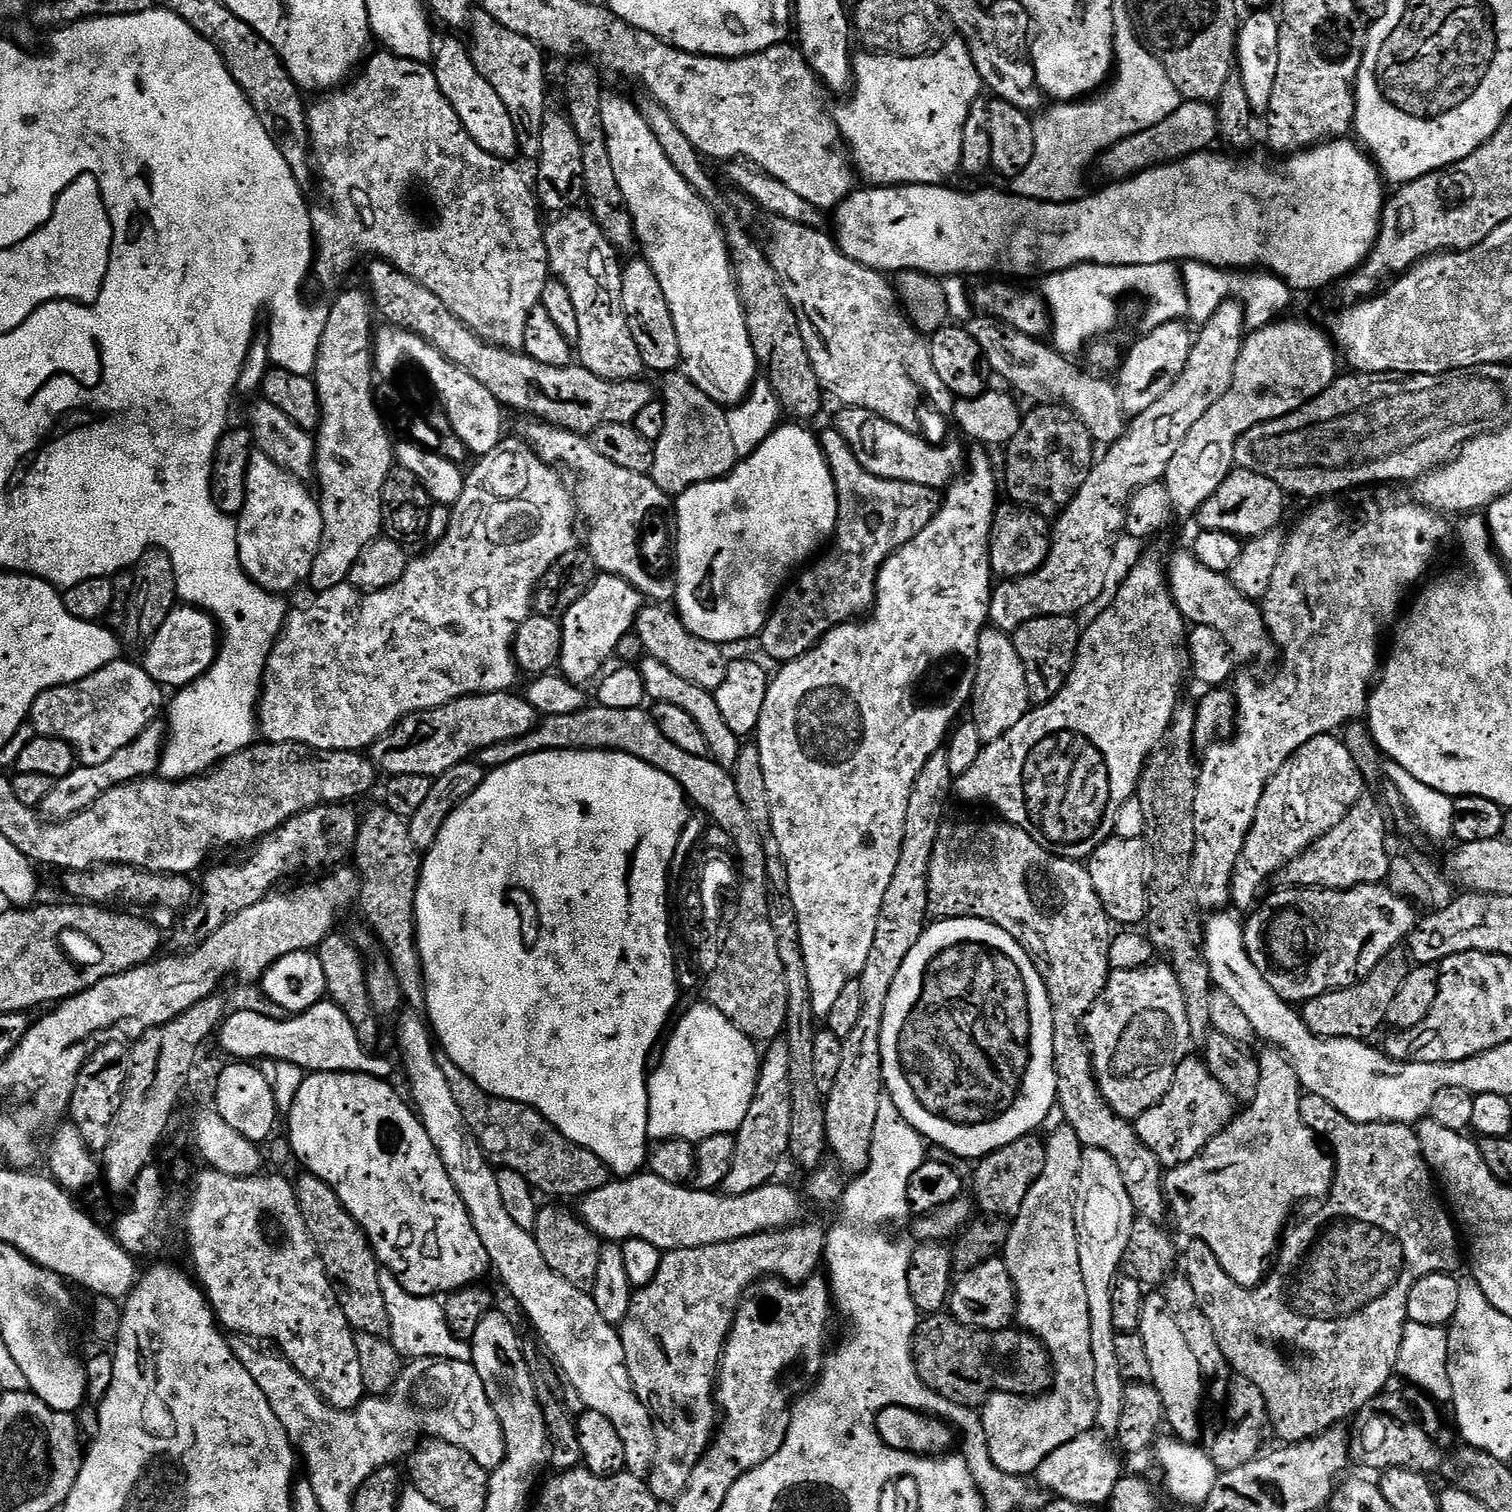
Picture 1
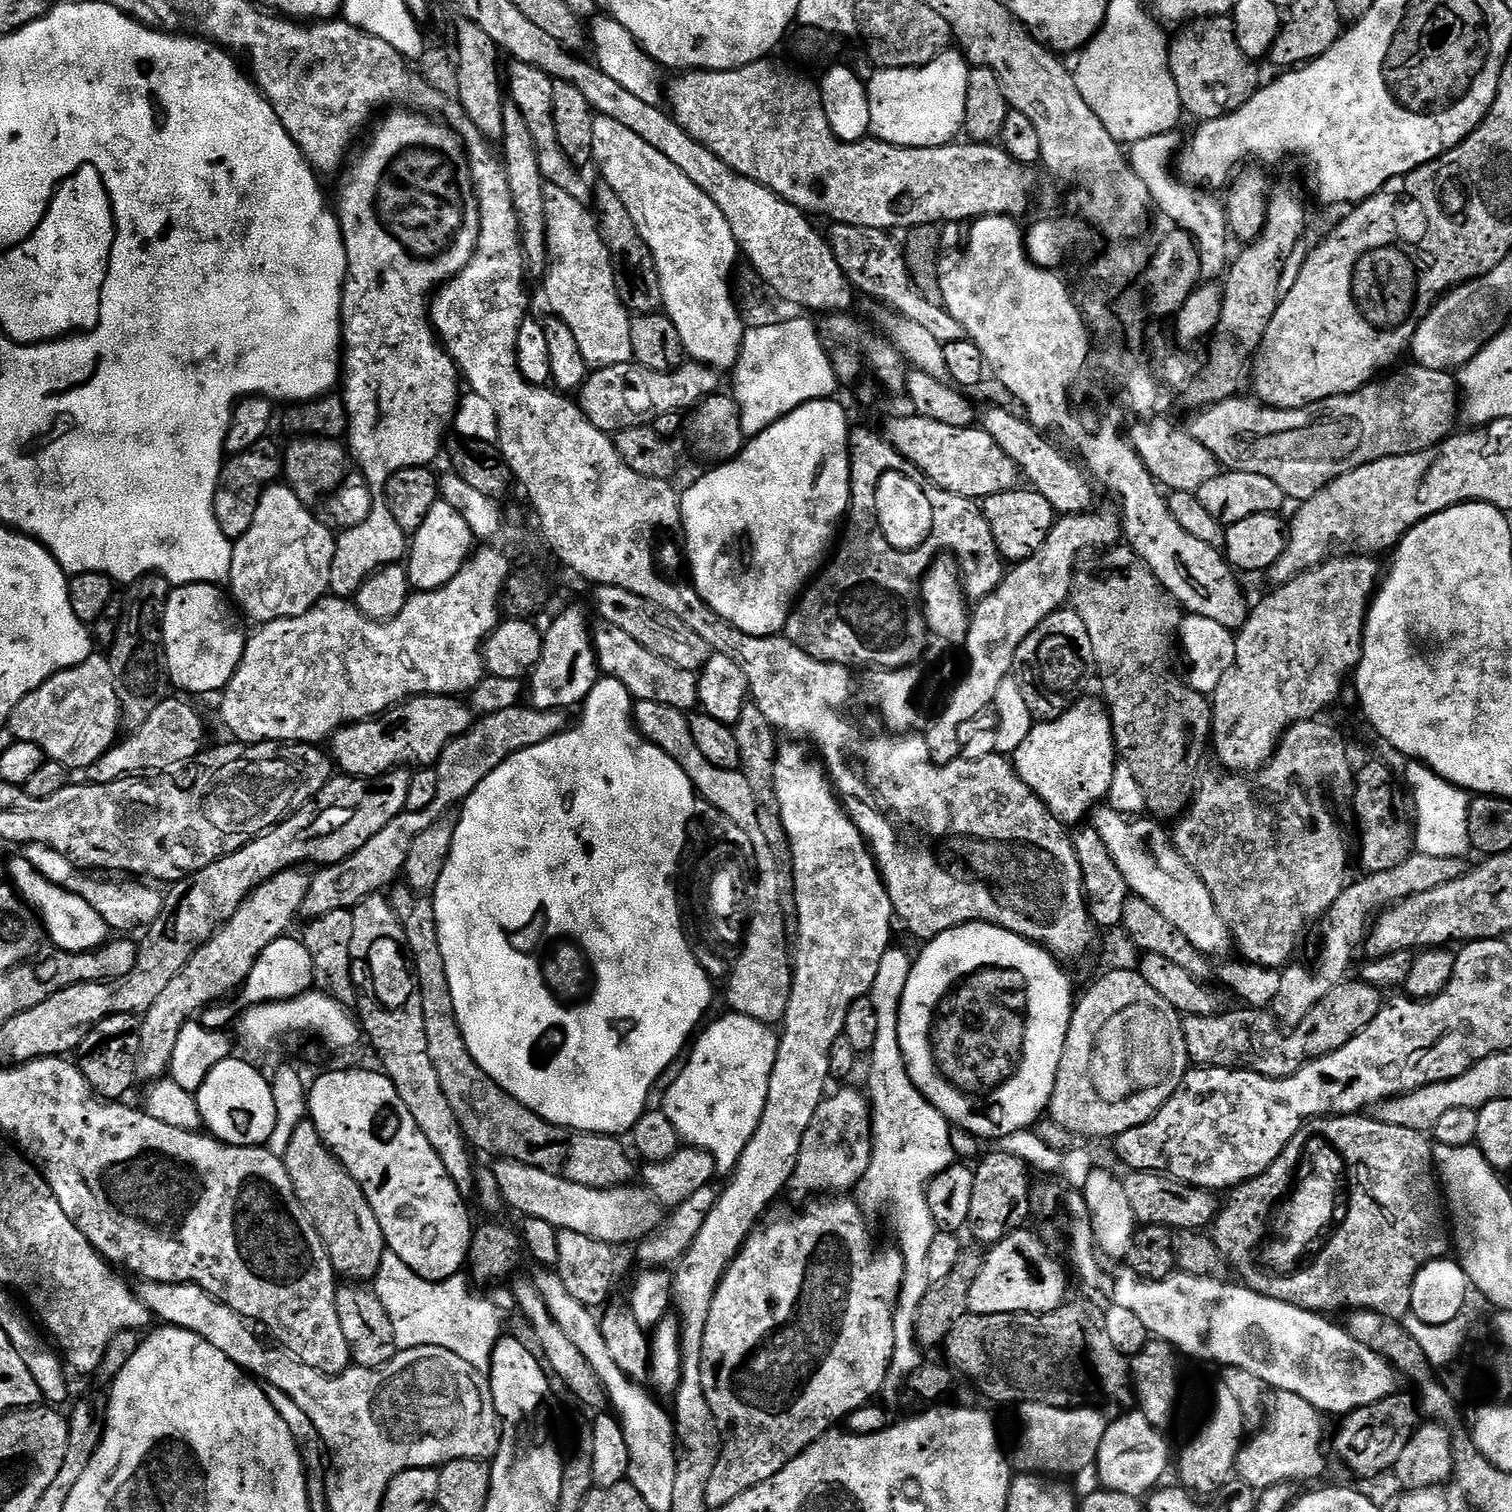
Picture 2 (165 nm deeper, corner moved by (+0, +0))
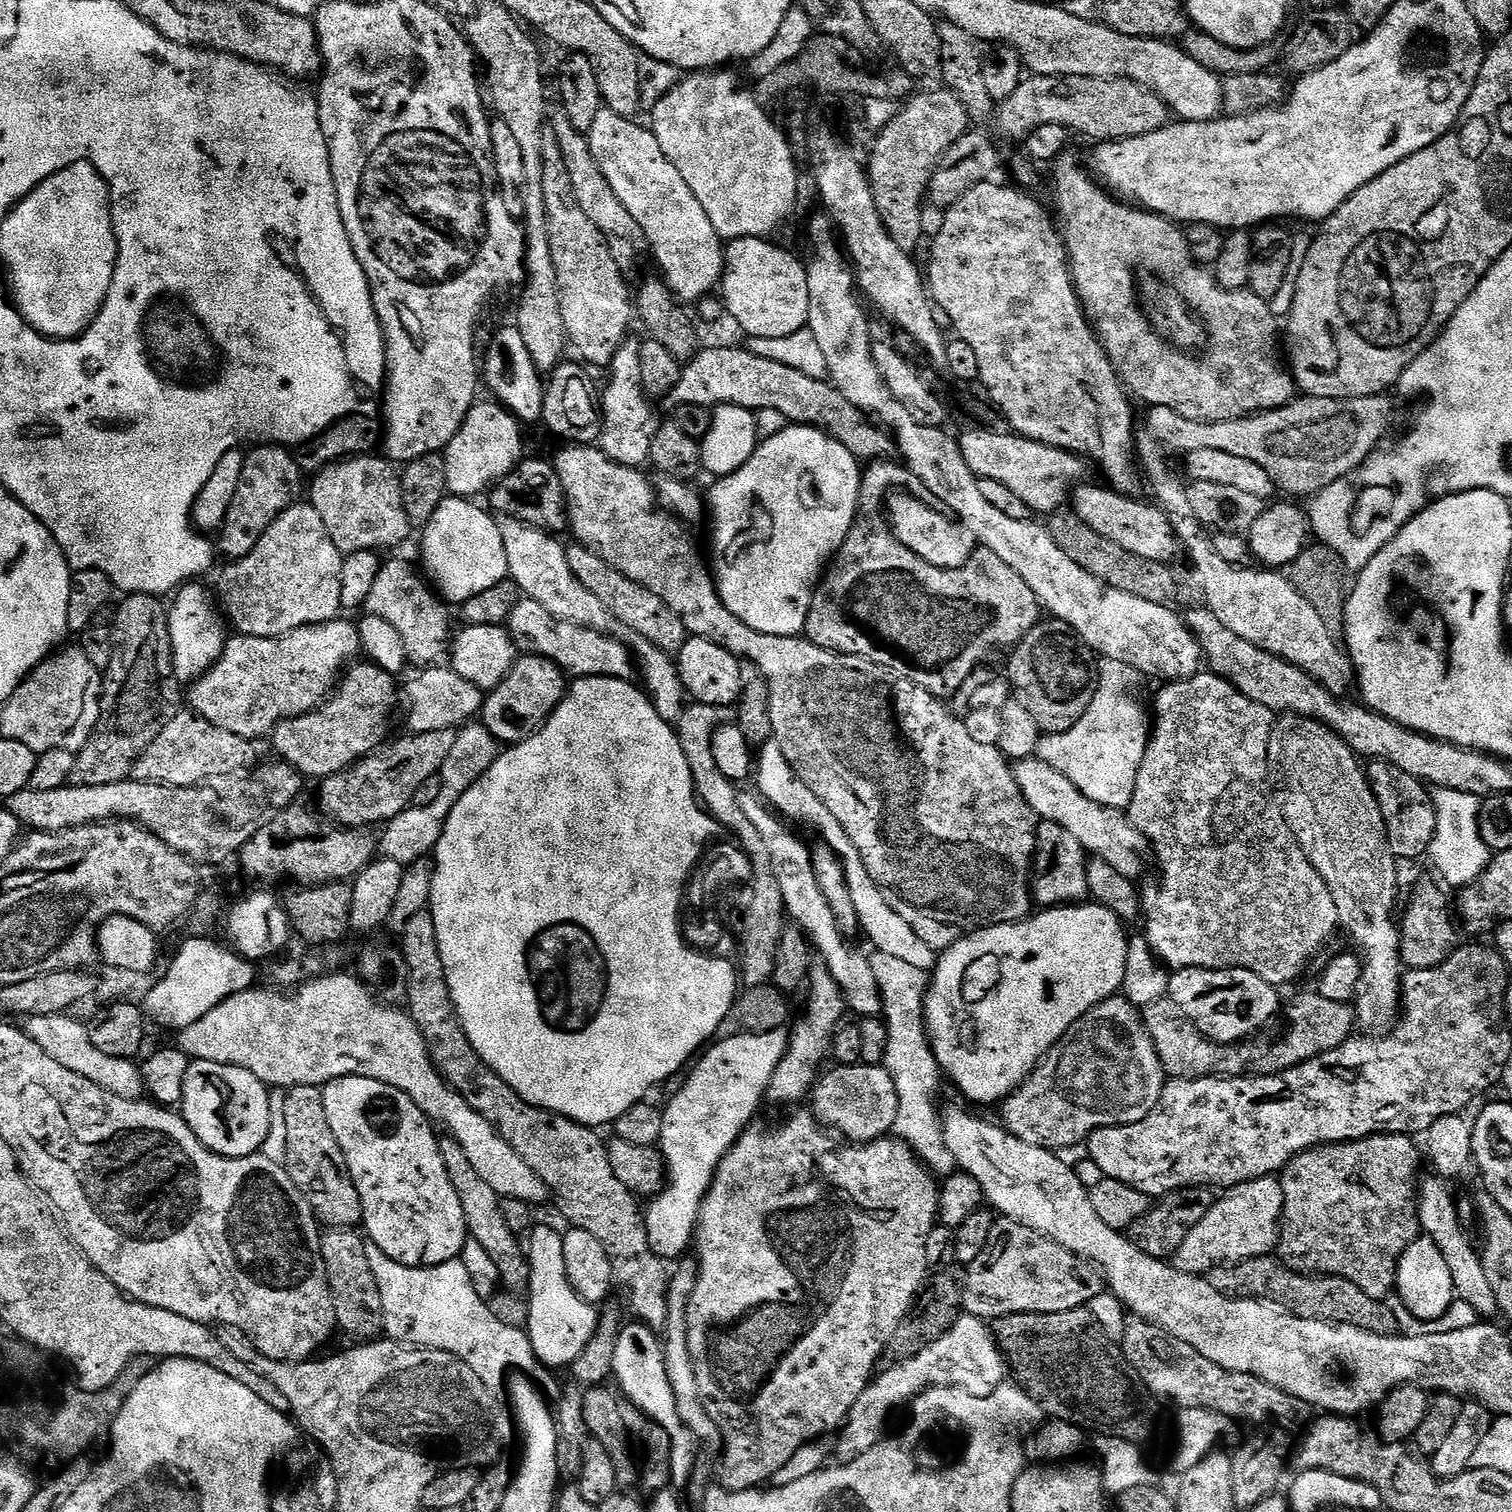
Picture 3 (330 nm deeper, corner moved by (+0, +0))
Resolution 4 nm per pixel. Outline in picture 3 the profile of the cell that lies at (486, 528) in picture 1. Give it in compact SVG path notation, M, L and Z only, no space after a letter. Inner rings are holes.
M337 618L326 624L299 628L290 634L274 638L233 635L225 646L219 662L191 685L191 711L222 730L230 730L230 734L238 734L242 738L256 742L259 741L259 736L267 737L271 734L282 721L320 707L329 693L337 687L345 669L362 652L359 627L353 621L351 624L344 619Z

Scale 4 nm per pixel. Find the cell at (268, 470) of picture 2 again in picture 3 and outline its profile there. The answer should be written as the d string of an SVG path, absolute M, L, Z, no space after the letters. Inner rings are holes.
M271 442L261 443L244 457L242 479L238 481L238 490L234 490L234 502L224 519L224 525L218 533L218 552L225 556L225 561L235 562L246 558L254 546L270 530L270 526L305 495L306 476L300 471L300 461L292 456L287 447L277 446Z

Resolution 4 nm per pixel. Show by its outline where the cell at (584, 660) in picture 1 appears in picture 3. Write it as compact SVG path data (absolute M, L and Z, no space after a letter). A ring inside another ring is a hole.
M521 655L516 664L502 678L497 688L484 697L482 723L501 745L511 746L528 740L544 727L554 710L564 700L566 674L554 662L540 656Z

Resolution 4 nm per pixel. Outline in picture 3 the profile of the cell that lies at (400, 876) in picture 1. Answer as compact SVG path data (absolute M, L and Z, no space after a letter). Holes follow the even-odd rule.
M431 911L414 914L414 918L410 918L410 922L406 922L406 926L399 929L398 936L400 936L398 947L404 953L404 967L408 981L406 1011L418 1026L426 1042L433 1066L440 1071L445 1082L455 1092L462 1098L466 1098L466 1102L470 1102L470 1106L474 1106L474 1110L478 1110L478 1114L482 1114L482 1118L486 1118L486 1122L494 1126L494 1130L511 1146L514 1154L518 1154L518 1158L522 1158L522 1162L526 1162L526 1166L530 1166L530 1170L534 1170L538 1178L542 1178L542 1182L548 1187L551 1199L553 1201L556 1199L561 1214L569 1220L567 1223L573 1228L581 1228L587 1230L589 1234L594 1234L594 1238L598 1238L598 1242L606 1246L606 1254L610 1254L612 1263L613 1281L619 1287L621 1284L629 1292L628 1304L632 1307L634 1314L632 1316L655 1330L663 1329L668 1323L670 1268L665 1261L654 1254L650 1246L641 1201L633 1192L626 1190L622 1182L618 1182L618 1177L610 1166L610 1154L605 1137L600 1137L595 1127L579 1124L577 1120L571 1120L556 1112L548 1112L545 1108L525 1102L489 1064L481 1060L474 1046L470 1046L452 1001L448 985L449 976L446 974L446 966L442 966L438 930L434 926Z

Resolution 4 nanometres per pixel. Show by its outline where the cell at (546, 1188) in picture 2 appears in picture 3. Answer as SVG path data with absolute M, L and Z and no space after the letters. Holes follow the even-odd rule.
M325 974L299 985L293 991L296 992L293 996L279 996L276 992L258 992L259 990L236 993L192 1026L180 1030L178 1047L192 1060L232 1064L254 1074L265 1086L272 1088L287 1090L298 1084L323 1086L340 1076L361 1076L386 1082L410 1097L433 1125L441 1129L444 1127L448 1131L445 1133L456 1140L458 1146L462 1146L474 1171L503 1199L518 1198L533 1206L539 1206L544 1199L547 1201L550 1193L542 1178L538 1178L538 1174L534 1174L534 1170L530 1170L530 1166L526 1166L526 1162L514 1154L514 1150L497 1134L494 1126L490 1126L490 1122L486 1122L486 1118L482 1118L482 1114L478 1114L478 1110L474 1110L466 1098L455 1092L433 1066L426 1042L407 1011L381 1002L368 985L355 975L332 975L336 974Z

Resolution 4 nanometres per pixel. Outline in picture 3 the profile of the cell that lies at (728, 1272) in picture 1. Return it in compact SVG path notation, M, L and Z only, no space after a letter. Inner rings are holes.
M863 1062L830 1068L816 1081L816 1087L810 1093L812 1115L825 1129L839 1134L848 1142L870 1144L885 1139L895 1129L900 1097L898 1086L894 1086L894 1078L887 1068Z

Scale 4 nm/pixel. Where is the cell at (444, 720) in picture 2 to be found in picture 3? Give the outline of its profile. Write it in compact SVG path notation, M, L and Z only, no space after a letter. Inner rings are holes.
M356 662L343 673L338 687L325 699L318 708L311 712L284 720L270 734L272 748L277 752L283 763L289 764L301 777L316 776L323 778L344 772L358 761L363 760L371 752L376 751L389 739L388 719L392 716L396 704L398 708L398 688L396 692L397 677L391 672L382 670L377 664L371 662Z

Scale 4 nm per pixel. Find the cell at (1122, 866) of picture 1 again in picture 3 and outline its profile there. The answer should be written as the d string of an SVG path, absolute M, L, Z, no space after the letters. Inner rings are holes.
M1040 820L1036 832L1036 855L1034 857L1034 875L1030 880L1033 901L1041 909L1059 908L1083 904L1089 899L1087 886L1087 866L1089 852L1070 834L1049 820Z

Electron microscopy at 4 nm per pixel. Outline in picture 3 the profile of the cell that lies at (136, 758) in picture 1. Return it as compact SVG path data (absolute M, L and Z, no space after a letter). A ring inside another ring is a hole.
M181 710L136 759L131 779L141 780L143 784L164 784L168 788L198 788L216 782L212 780L219 776L232 776L250 767L256 760L252 748L255 748L253 741L214 726L191 710Z

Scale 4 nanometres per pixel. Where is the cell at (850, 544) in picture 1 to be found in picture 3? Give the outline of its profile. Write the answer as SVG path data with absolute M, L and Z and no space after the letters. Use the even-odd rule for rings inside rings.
M882 459L869 463L863 469L860 477L860 504L856 507L856 521L852 524L852 529L846 538L846 542L842 545L839 552L836 553L830 567L825 571L820 583L816 586L816 592L813 594L812 601L810 602L810 614L806 618L803 635L811 644L816 644L820 648L825 648L831 652L841 652L844 656L861 656L878 666L889 668L894 674L898 674L902 678L922 686L931 696L951 698L960 691L961 686L983 665L980 663L991 658L992 652L998 651L999 648L1005 648L1005 650L1015 648L1031 628L1035 628L1037 624L1041 623L1042 605L1039 598L1034 594L1034 590L1030 590L1030 586L1026 586L1026 582L1022 582L1022 578L1018 578L1018 574L1014 573L1013 568L1008 566L1006 562L1003 562L1002 558L999 558L998 554L989 548L979 547L970 556L967 564L960 567L960 569L946 570L936 568L930 562L924 561L918 554L912 553L902 542L896 540L892 527L889 524L889 518L886 515L886 505L889 497L899 490L901 493L908 493L918 500L924 500L928 496L928 491L920 479L903 463L888 463L892 462Z

